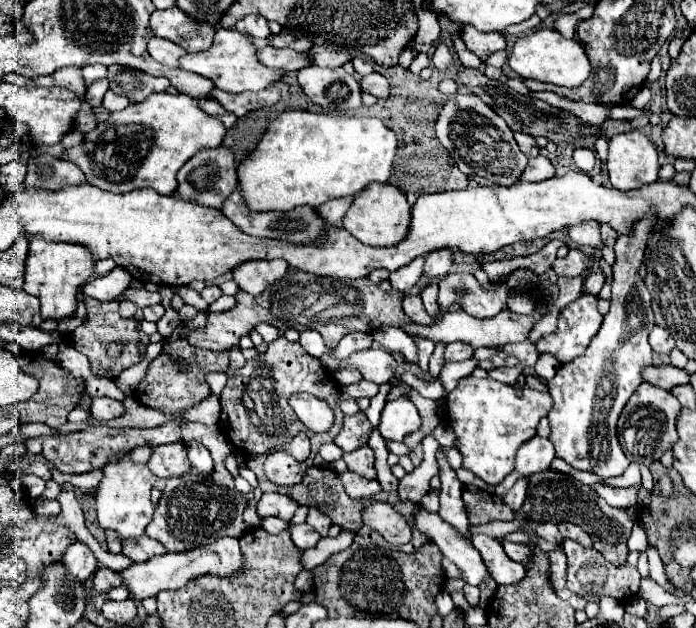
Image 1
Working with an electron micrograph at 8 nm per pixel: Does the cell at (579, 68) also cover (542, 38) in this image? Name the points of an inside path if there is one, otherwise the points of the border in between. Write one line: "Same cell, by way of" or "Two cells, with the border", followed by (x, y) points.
Same cell, by way of (560, 52)

